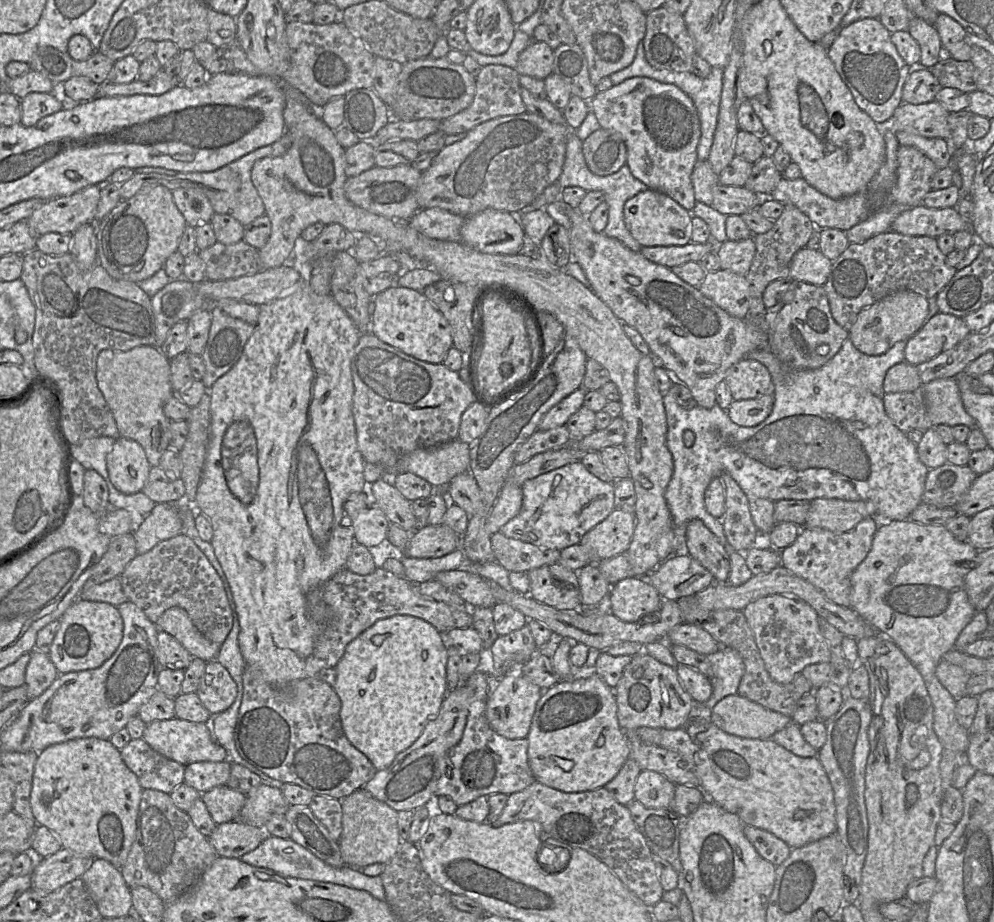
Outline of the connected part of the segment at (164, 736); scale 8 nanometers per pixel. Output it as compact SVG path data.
M176 717L154 720L145 724L142 739L156 752L185 767L195 762L223 762L229 760L226 750L213 737L208 723L189 722Z

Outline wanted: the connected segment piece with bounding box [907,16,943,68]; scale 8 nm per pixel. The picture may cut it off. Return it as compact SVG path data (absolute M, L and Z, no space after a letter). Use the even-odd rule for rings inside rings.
M912 16L907 31L919 44L920 63L925 68L931 68L943 57L941 40L934 25Z

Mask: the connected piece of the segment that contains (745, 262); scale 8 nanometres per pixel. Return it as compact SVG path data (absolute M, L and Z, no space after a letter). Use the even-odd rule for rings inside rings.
M753 236L740 241L726 240L717 245L716 254L720 269L746 276L755 254L755 242Z

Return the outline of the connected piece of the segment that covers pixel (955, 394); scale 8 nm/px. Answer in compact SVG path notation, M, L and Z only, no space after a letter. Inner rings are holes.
M957 378L935 379L923 385L922 393L933 427L943 424L951 428L957 425L976 428L975 420L963 406Z

